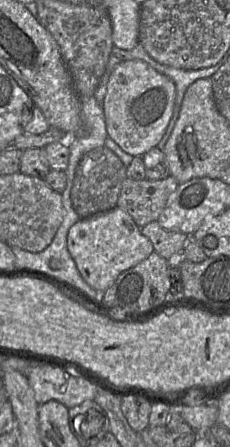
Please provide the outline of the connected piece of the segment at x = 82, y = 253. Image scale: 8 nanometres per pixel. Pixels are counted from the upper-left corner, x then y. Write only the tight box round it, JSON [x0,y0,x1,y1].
[67,206,154,291]

